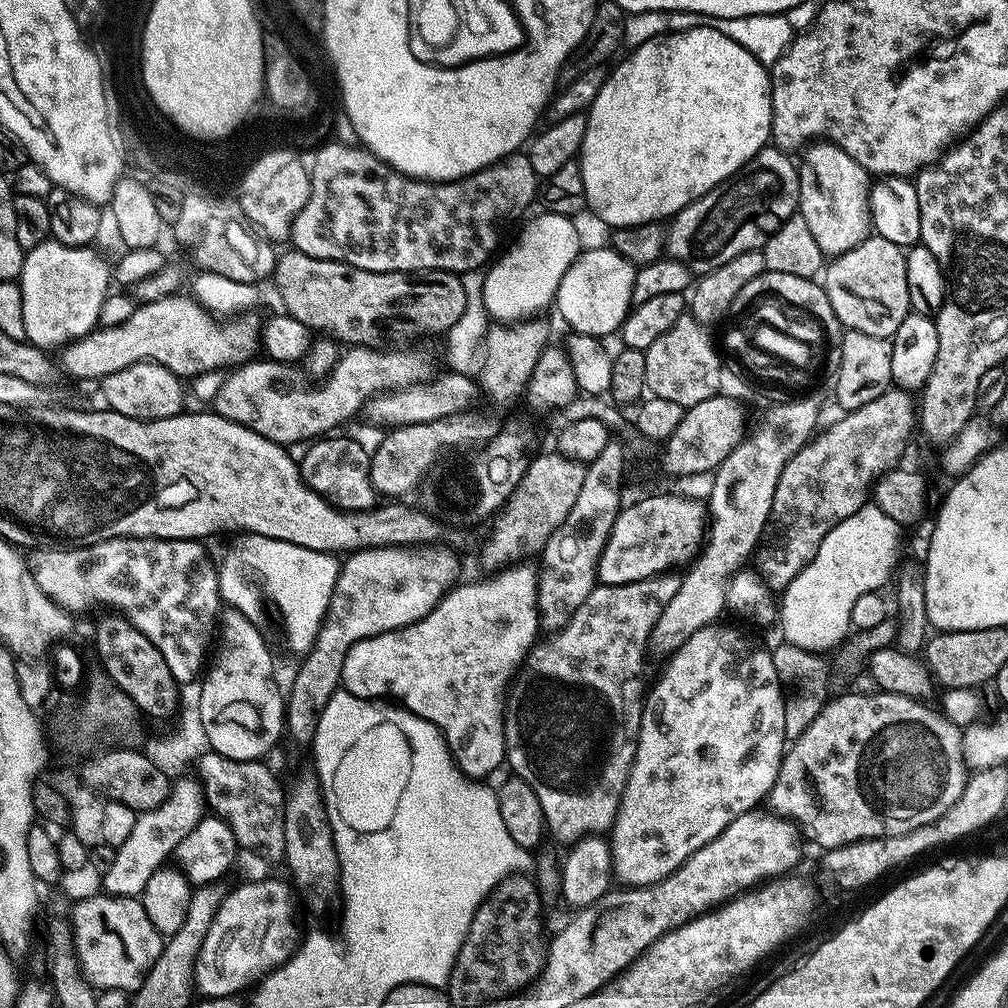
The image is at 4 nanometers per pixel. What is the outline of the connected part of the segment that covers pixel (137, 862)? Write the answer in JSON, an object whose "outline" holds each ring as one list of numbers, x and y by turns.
{"outline":[[182,776,173,781,168,796,157,807,139,813,126,842,115,849,116,854,110,870,102,875,103,891,112,896,139,897,141,890,165,860,175,853,178,843,194,830,194,826,206,814,206,799,202,782,195,777]]}

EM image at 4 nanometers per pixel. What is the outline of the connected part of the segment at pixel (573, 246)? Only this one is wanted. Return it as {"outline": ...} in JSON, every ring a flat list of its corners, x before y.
{"outline":[[547,210,541,213,517,234,516,241,508,249,505,247,483,273,485,308,493,321,518,322,539,313,536,311,547,304,549,307,555,301,562,274,570,270,582,251,572,217]]}

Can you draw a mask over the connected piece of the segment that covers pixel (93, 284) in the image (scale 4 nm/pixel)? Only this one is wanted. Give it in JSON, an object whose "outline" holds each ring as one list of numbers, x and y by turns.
{"outline":[[51,238,37,248,27,249,24,269,20,271,18,283,22,290,22,318,26,322,24,340,35,348,45,350,63,349,74,340,80,340,100,323,102,302,110,294,110,264,96,253,95,247,71,248]]}

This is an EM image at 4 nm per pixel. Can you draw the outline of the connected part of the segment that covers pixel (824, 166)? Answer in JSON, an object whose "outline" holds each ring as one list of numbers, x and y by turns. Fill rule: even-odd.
{"outline":[[816,142,803,149,804,161,799,161,800,173,800,206,798,214,806,218,806,226,810,226,810,234,814,234,814,242,824,251,825,257,841,256,846,250,854,250,873,231,872,207,870,197,870,173,865,170,846,150,837,144]]}

